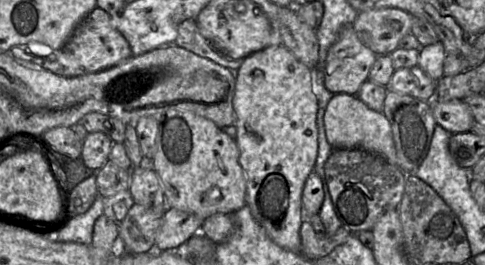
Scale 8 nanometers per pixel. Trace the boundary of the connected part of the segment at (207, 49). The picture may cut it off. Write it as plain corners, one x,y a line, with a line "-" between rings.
186,19
179,25
178,35
174,44
201,57
208,58
224,67
225,62
232,62
234,60
220,55
220,53
209,43
209,41
202,36
195,19

